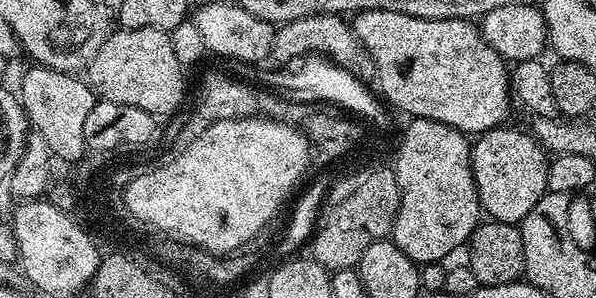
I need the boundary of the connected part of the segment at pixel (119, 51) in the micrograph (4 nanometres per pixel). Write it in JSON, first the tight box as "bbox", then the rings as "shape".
{"bbox":[85,29,185,117],"shape":[[[161,29],[112,30],[85,69],[86,82],[99,99],[145,109],[156,117],[171,115],[183,103],[185,69],[173,53],[171,36]]]}

